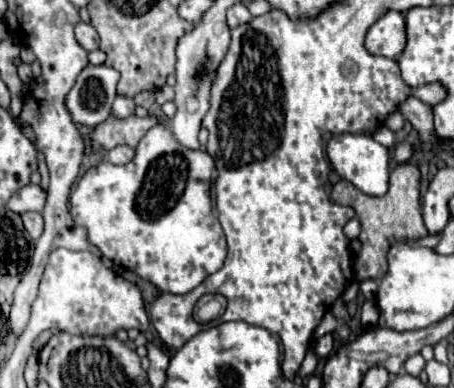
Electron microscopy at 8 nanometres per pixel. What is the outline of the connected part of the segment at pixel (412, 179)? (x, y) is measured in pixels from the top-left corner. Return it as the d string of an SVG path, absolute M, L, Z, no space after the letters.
M405 162L399 164L393 172L391 172L391 182L389 182L389 190L385 196L369 196L363 194L361 190L357 190L351 182L347 180L339 180L333 186L331 198L337 204L345 204L345 206L353 206L357 212L357 218L361 222L361 234L359 234L359 242L361 242L361 250L353 260L353 270L355 270L355 280L363 282L367 278L381 278L387 272L387 250L393 242L397 240L417 240L427 236L427 228L423 222L423 214L421 214L421 202L419 202L419 178L421 172L417 166Z

